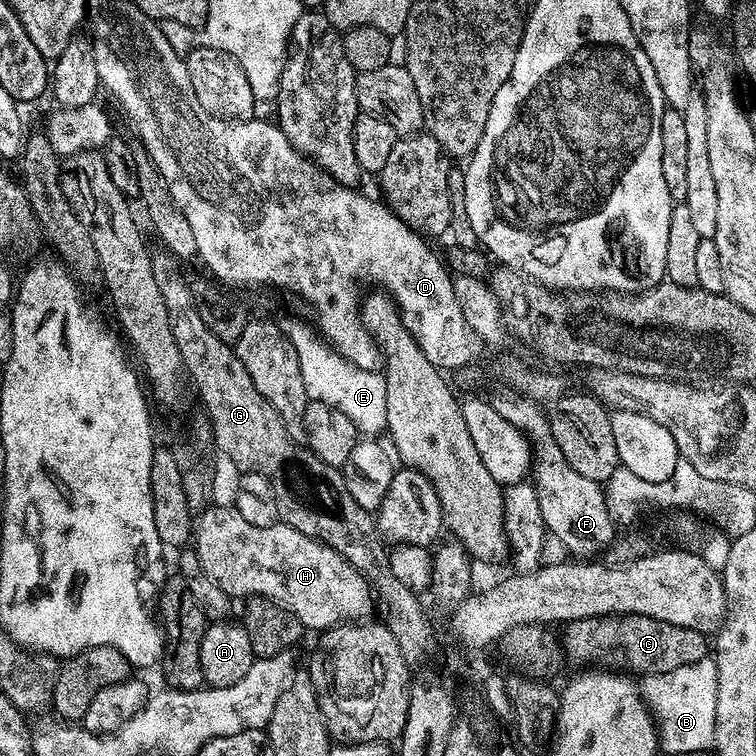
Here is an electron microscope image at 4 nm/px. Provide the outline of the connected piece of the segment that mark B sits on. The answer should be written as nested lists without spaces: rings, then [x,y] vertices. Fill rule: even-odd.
[[[703,658],[666,673],[648,674],[643,680],[642,700],[654,721],[659,747],[668,752],[700,752],[703,748],[711,749],[718,706],[715,659]]]

